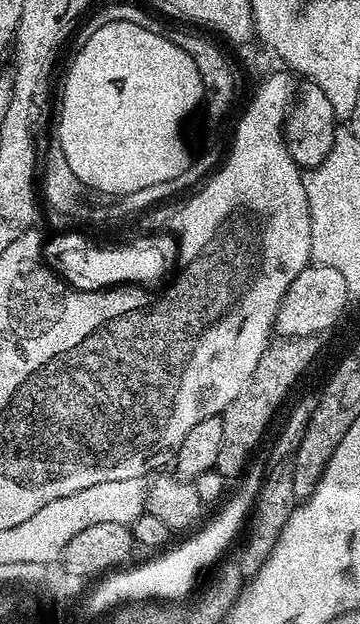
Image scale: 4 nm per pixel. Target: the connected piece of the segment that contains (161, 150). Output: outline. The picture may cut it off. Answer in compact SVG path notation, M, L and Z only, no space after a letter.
M117 21L116 23L104 23L104 27L90 29L90 38L78 49L78 54L74 57L74 62L70 65L70 70L66 73L66 82L62 85L62 110L58 113L58 133L56 139L60 147L64 147L64 159L68 159L68 167L72 167L72 172L76 179L82 181L87 190L95 189L98 193L118 193L125 195L135 193L144 187L151 187L152 184L164 183L165 180L173 179L180 175L182 171L189 167L192 160L192 153L186 150L186 141L182 138L182 120L193 111L199 108L203 100L202 83L197 65L176 43L172 43L158 29L148 31L144 27L136 27L136 23L127 21Z

